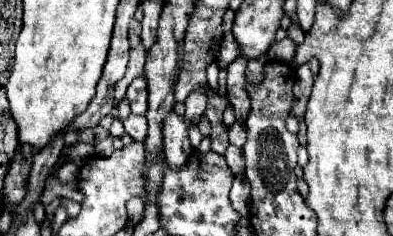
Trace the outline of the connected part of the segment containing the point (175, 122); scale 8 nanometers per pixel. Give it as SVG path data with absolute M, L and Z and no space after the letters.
M174 111L164 119L164 159L170 169L186 165L186 157L194 151L188 139L188 125Z

